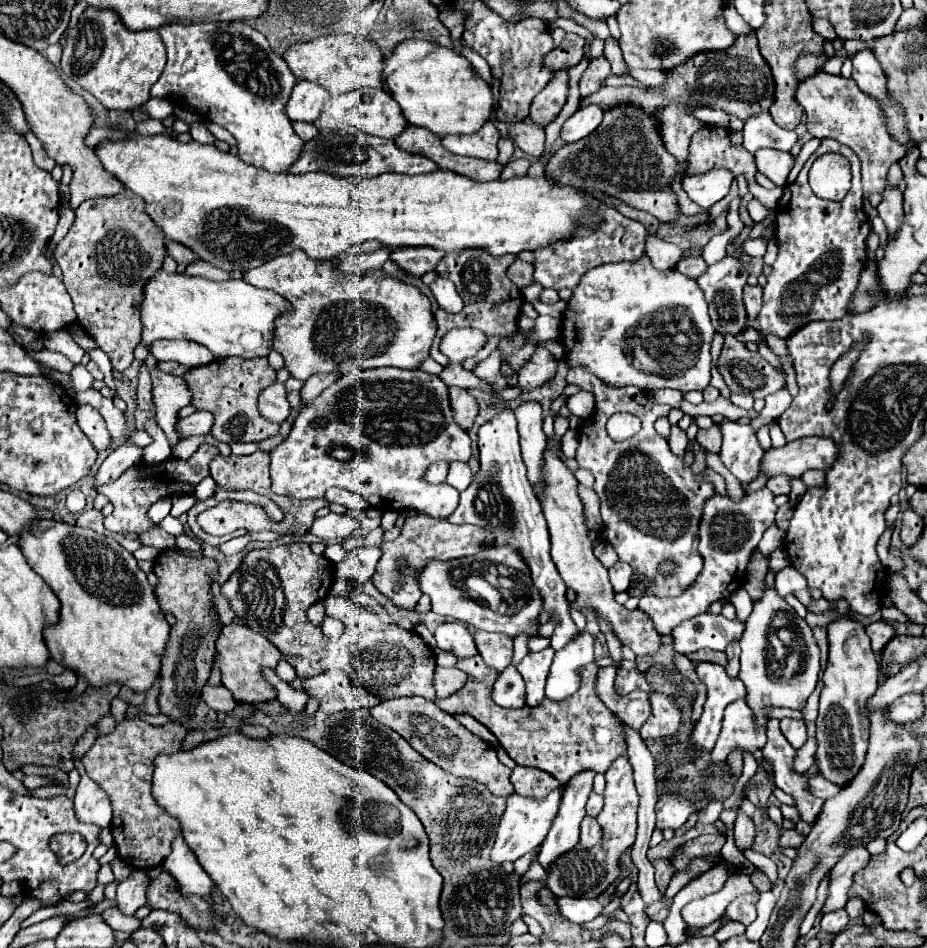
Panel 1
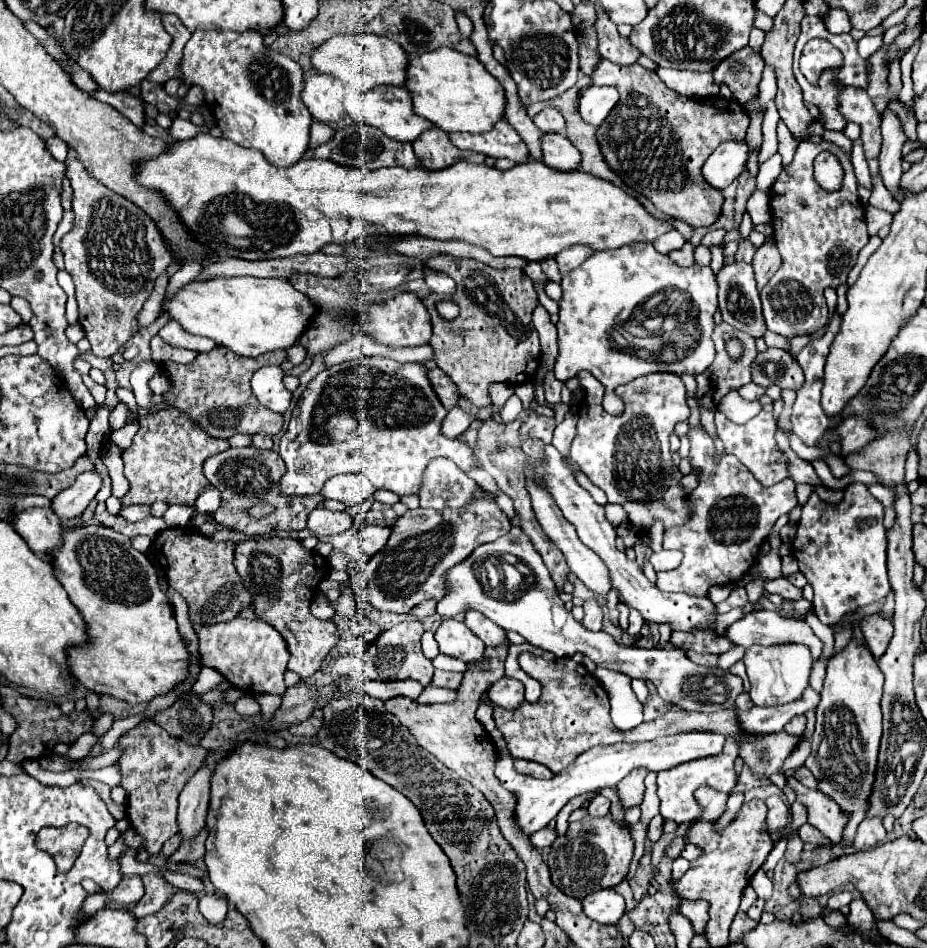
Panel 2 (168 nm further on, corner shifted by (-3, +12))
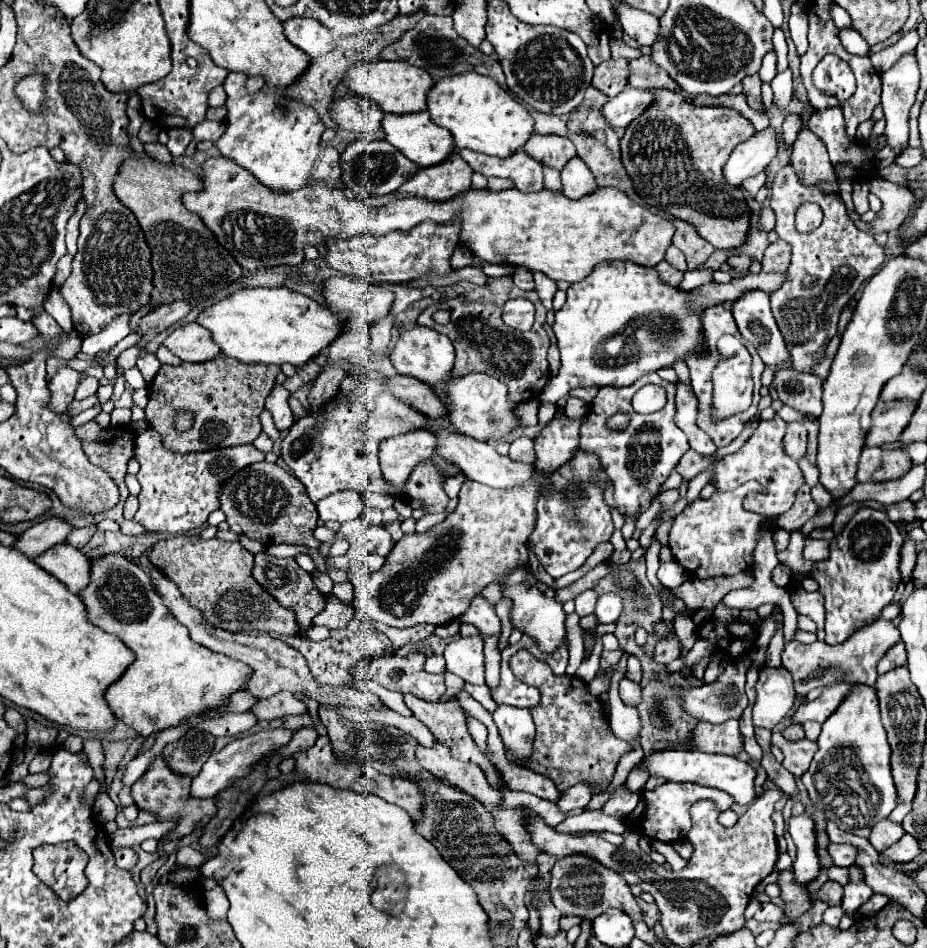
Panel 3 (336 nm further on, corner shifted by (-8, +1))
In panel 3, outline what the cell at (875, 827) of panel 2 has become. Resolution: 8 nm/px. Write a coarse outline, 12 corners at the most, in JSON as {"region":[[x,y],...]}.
{"region":[[883,819],[873,827],[869,841],[877,851],[897,843],[905,831]]}

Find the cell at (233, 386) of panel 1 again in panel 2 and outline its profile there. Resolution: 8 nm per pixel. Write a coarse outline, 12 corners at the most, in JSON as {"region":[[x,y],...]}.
{"region":[[224,346],[190,364],[166,362],[164,400],[214,438],[278,434],[252,374],[286,350],[256,358]]}

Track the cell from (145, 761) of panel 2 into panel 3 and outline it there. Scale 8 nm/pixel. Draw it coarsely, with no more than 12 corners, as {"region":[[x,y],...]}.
{"region":[[157,757],[133,785],[137,807],[177,819],[181,839],[217,813],[216,797],[189,795],[189,776]]}

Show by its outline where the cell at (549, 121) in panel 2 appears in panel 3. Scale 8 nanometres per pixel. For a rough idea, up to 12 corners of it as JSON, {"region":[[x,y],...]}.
{"region":[[535,135],[523,151],[561,171],[575,157],[567,137]]}

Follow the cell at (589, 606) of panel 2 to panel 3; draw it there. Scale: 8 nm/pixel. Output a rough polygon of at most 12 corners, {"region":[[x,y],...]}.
{"region":[[621,593],[599,597],[595,617],[601,623],[619,619]]}

